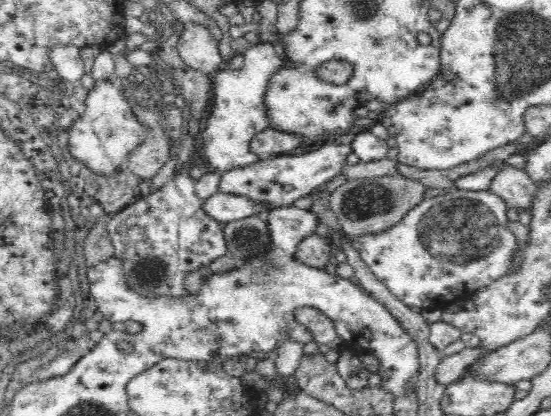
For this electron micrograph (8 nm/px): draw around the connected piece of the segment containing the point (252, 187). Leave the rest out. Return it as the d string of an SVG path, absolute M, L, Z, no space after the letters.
M325 143L320 148L301 155L282 154L240 168L221 173L219 191L224 194L245 196L248 200L263 204L266 213L276 208L289 207L295 200L304 198L337 177L346 166L346 158L352 154L351 144Z

